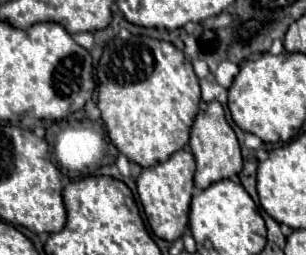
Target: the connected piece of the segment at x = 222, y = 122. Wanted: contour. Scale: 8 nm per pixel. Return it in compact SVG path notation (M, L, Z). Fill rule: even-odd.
M208 102L206 110L200 110L192 130L190 130L190 142L188 142L192 156L196 160L196 174L194 174L194 186L196 188L208 188L210 184L224 180L224 178L232 178L242 170L242 154L240 154L240 144L238 138L234 134L234 130L230 128L230 124L226 122L224 110L218 102Z

